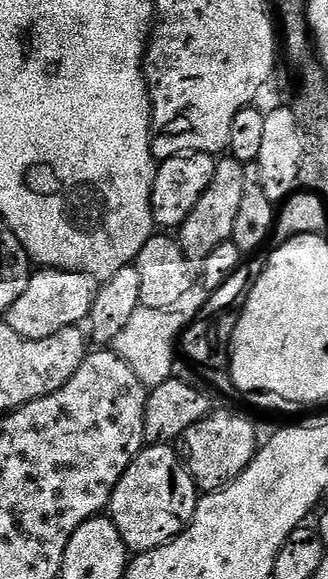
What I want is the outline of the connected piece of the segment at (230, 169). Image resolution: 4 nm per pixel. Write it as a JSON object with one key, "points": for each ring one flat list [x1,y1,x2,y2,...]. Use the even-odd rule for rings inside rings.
{"points":[[231,158,217,159,214,170,214,182,202,194,198,206,190,213,190,218,178,229,180,249,190,262,202,262,218,250,218,246,229,243,234,230,234,221,238,218,238,209,242,202,242,186,246,182,246,170,242,162],[225,159,225,160,224,160]]}

